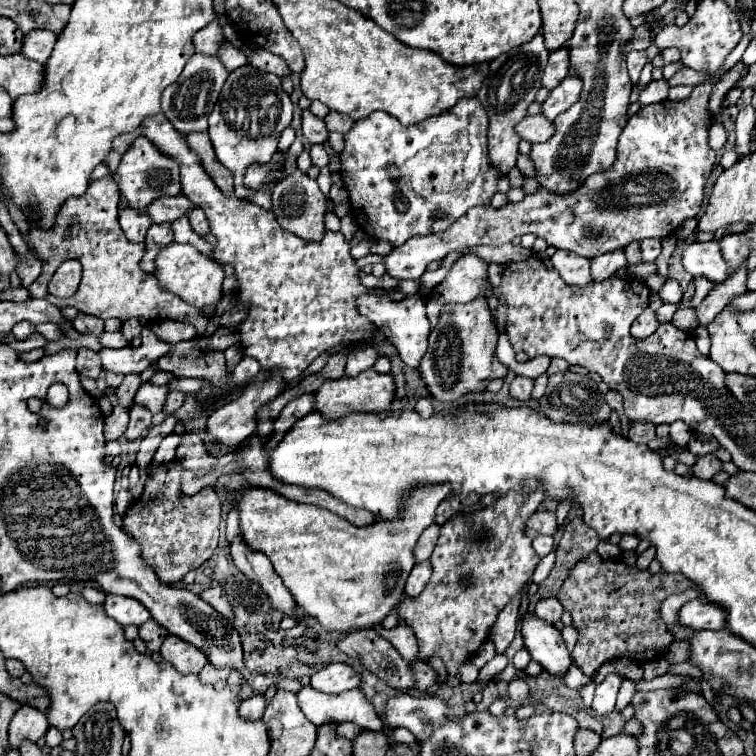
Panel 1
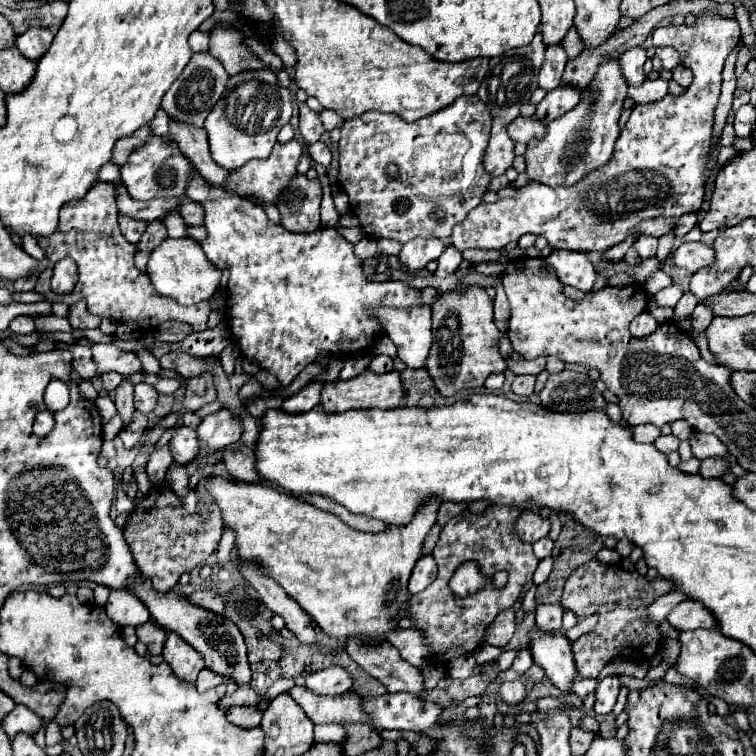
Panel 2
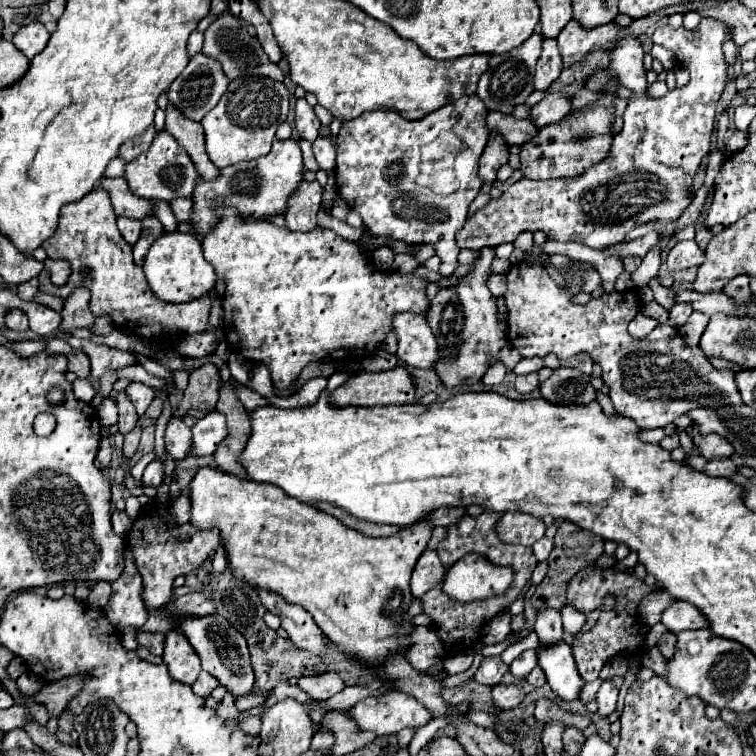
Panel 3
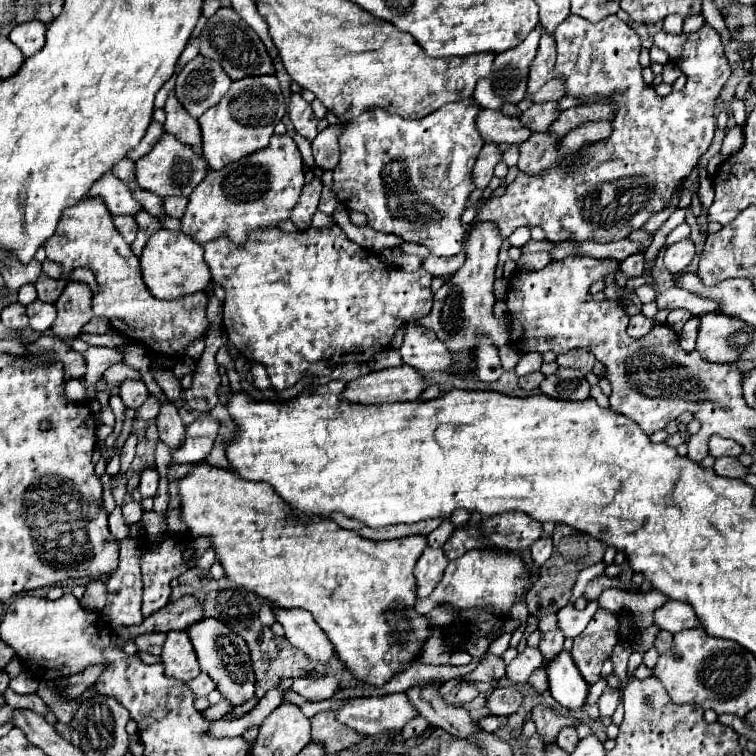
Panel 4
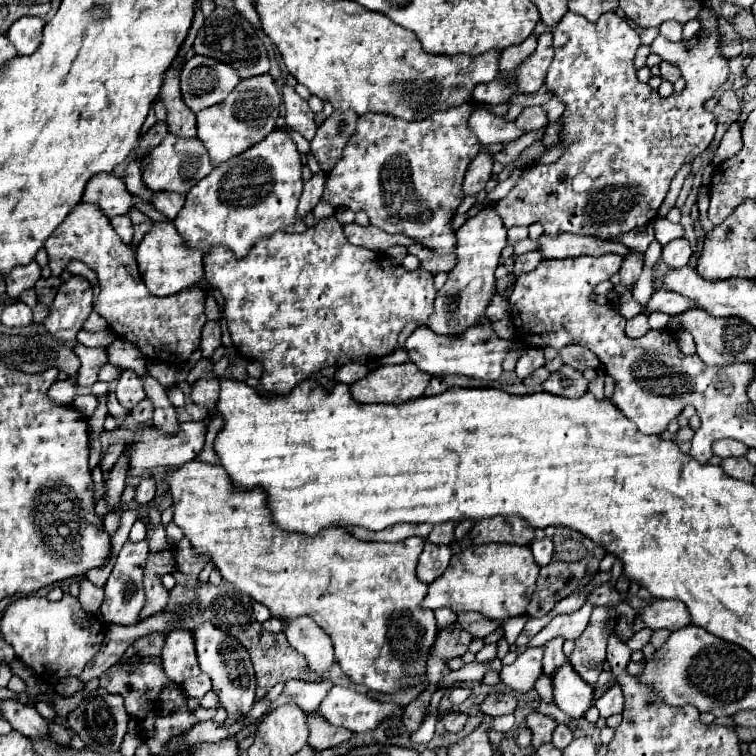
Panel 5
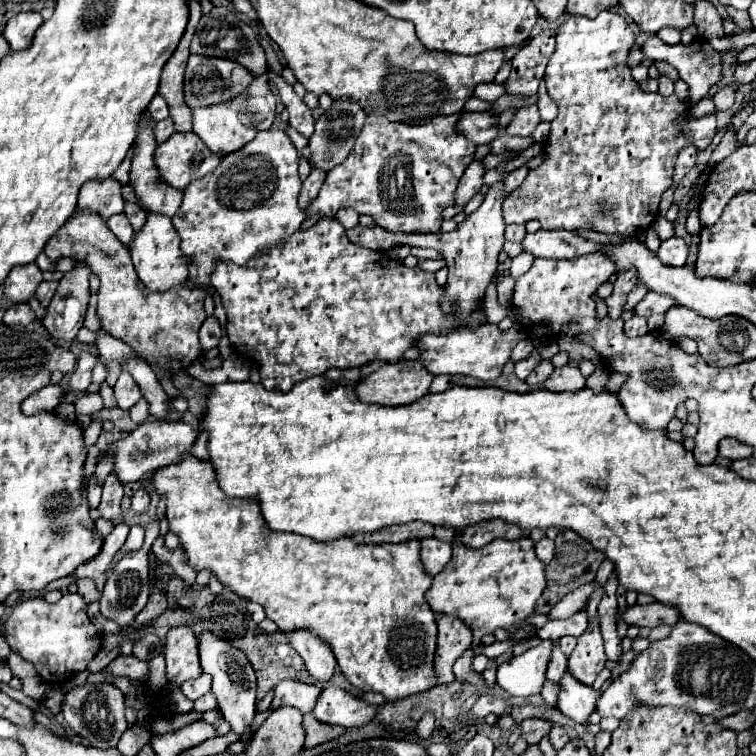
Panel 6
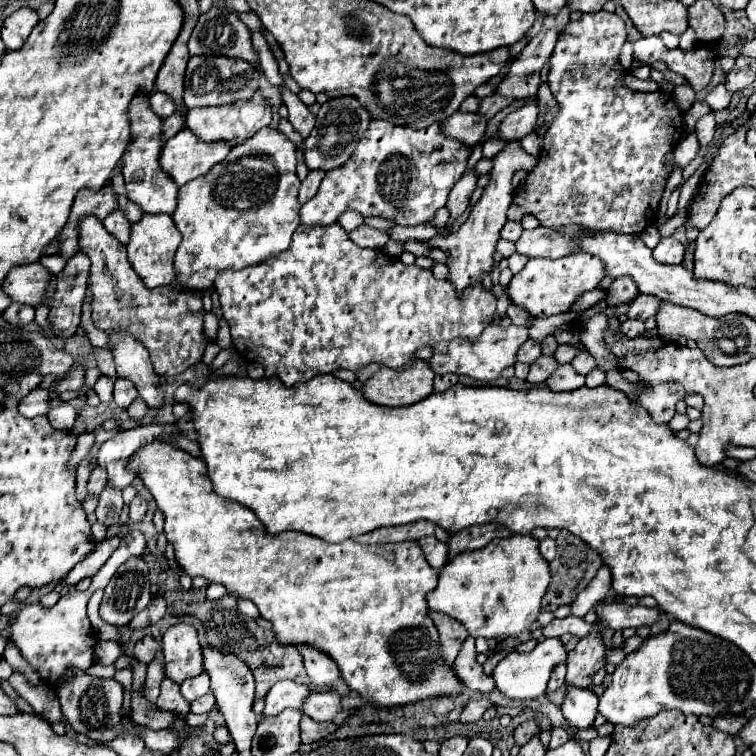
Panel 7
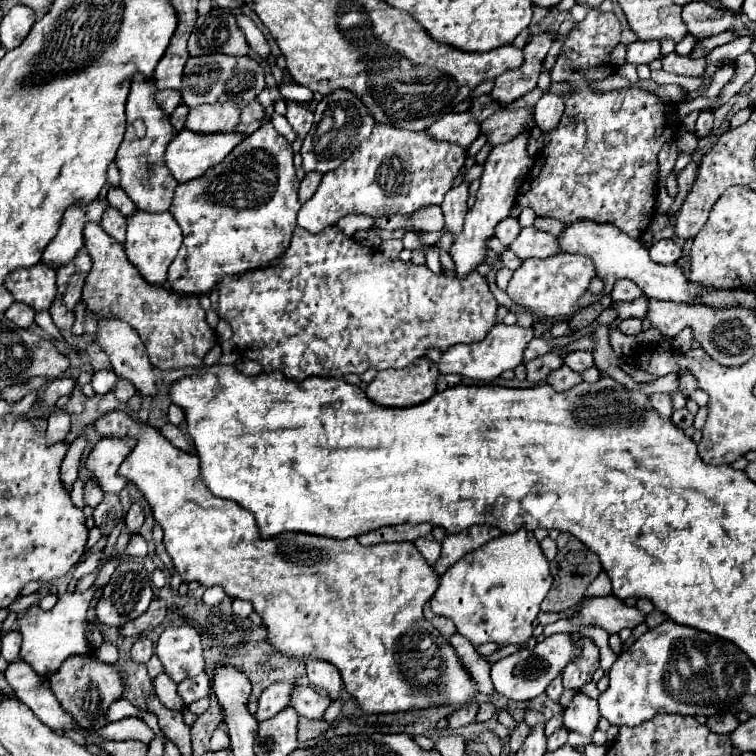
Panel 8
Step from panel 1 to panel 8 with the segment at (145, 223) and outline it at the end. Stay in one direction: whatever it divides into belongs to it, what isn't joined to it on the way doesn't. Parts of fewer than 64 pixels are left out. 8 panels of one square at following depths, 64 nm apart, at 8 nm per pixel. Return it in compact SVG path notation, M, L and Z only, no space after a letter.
M108 208L102 216L100 226L104 228L106 234L110 234L114 240L124 242L126 240L126 218L116 210L116 208Z

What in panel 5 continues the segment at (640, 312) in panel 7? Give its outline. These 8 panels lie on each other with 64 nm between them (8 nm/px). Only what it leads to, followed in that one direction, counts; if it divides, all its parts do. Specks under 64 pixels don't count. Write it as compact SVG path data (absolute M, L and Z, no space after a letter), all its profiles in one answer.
M656 290L656 292L650 296L650 300L648 300L648 304L646 304L644 308L646 308L648 312L678 314L678 312L684 312L684 310L694 308L694 304L692 304L688 298L684 298L684 296L676 294L676 292Z

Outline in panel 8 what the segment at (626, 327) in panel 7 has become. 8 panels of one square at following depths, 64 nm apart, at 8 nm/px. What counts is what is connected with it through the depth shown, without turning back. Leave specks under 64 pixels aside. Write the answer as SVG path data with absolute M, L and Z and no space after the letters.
M628 318L628 320L622 320L618 328L620 328L620 332L624 332L624 334L636 336L636 334L642 330L642 320L638 320L638 318Z

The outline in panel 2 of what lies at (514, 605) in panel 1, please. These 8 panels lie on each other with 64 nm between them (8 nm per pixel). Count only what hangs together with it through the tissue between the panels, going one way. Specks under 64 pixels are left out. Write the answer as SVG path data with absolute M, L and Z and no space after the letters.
M508 608L508 610L500 612L500 614L494 618L494 622L486 628L486 638L484 638L484 642L492 644L492 646L504 648L504 646L510 642L514 630L516 630L514 614L516 614L514 608Z

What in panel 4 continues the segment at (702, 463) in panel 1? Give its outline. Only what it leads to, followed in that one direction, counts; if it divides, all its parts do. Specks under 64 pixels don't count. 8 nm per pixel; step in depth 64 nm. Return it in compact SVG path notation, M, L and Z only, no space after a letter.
M718 458L714 464L714 470L726 478L740 478L742 480L748 476L748 468L742 466L738 458Z

